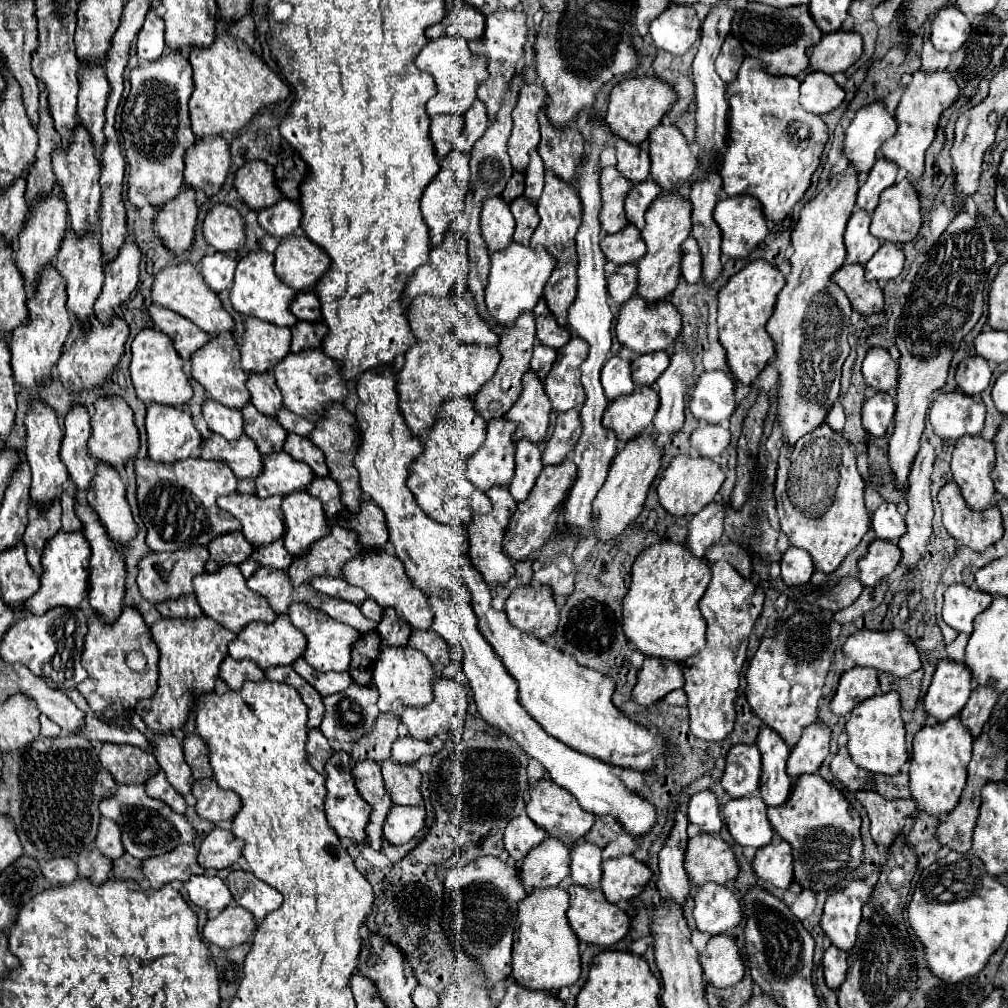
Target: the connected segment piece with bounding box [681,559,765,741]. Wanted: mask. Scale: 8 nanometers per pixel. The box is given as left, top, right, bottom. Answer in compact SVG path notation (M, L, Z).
M717 561L711 565L711 573L713 573L713 579L703 595L703 599L699 601L699 609L707 621L707 645L703 651L699 651L697 655L689 657L687 661L681 663L681 669L685 673L685 693L687 693L687 709L689 709L689 723L691 723L691 731L695 737L699 739L705 739L705 741L721 741L725 739L733 725L735 725L735 699L737 699L737 691L739 691L739 673L747 661L747 647L749 647L749 635L751 635L751 629L755 625L755 619L759 617L761 613L761 607L763 607L763 591L753 585L749 579L741 577L727 561Z

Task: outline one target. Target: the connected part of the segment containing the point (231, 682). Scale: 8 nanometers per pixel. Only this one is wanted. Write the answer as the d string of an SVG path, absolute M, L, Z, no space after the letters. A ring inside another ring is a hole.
M225 657L219 669L219 677L229 685L229 689L239 691L245 681L265 681L265 675L253 661L233 661L233 657Z

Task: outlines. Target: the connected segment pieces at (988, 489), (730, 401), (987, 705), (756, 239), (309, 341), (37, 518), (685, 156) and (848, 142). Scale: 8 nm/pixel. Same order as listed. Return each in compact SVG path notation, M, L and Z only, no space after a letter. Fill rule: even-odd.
M981 435L961 437L953 451L951 471L955 483L961 487L963 499L973 511L985 511L993 503L995 485L991 471L995 467L995 447Z
M725 371L703 373L689 395L689 411L707 423L727 421L735 407L735 383Z
M993 685L975 687L971 691L971 697L969 697L967 705L963 707L963 711L959 713L959 717L971 729L973 737L977 737L977 733L981 733L981 725L989 719L989 713L991 713L997 697L999 697L999 693Z
M751 195L721 199L713 217L723 233L721 251L733 259L747 257L767 235L763 207Z
M299 321L293 329L291 339L291 353L277 369L273 369L273 375L277 379L277 387L283 395L283 405L293 411L295 415L317 423L321 417L325 417L325 407L335 401L345 401L345 397L351 393L349 383L343 377L343 363L327 357L319 347L327 335L325 323L307 323Z
M55 501L45 513L39 513L37 507L31 505L29 509L29 525L23 533L23 545L27 547L27 559L29 565L37 575L43 575L41 555L45 549L45 543L55 537L61 531L61 505Z
M659 123L651 129L647 141L651 179L657 181L663 191L675 191L685 185L697 169L697 157L691 153L683 133L673 125Z
M873 101L855 113L853 123L845 131L845 153L859 173L867 173L875 165L877 149L895 131L897 119L881 101Z

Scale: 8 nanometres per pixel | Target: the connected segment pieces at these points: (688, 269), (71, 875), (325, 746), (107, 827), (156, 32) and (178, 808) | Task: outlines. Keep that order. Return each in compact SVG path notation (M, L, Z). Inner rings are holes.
M687 237L683 245L683 277L687 283L697 283L703 271L703 255L693 237Z
M69 857L63 859L53 859L53 861L45 861L41 865L41 873L45 875L45 879L53 885L65 885L65 883L73 883L77 879L77 867Z
M311 729L309 731L309 741L307 741L307 757L309 757L309 763L319 773L323 773L327 761L331 759L331 755L333 755L333 749L331 749L329 741L323 737L323 733L319 729Z
M101 819L101 825L99 825L99 833L97 833L97 849L109 857L109 859L119 859L125 851L123 851L123 845L121 845L121 831L117 829L117 823L115 821L109 821L109 819Z
M151 9L137 37L137 55L139 61L157 61L163 55L163 51L165 51L165 23Z
M159 769L157 775L153 775L153 777L147 779L145 791L147 791L149 797L167 803L175 813L179 813L179 815L185 813L185 799L181 795L177 795L175 789L167 783L167 777L165 777L163 769Z

